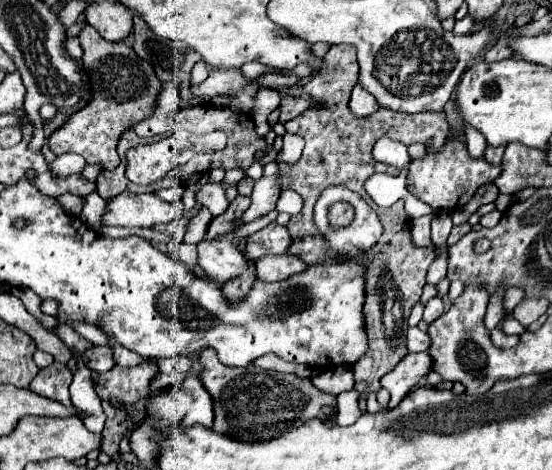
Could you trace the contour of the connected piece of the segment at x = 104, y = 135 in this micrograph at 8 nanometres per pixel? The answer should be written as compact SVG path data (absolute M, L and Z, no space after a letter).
M84 23L82 31L78 33L78 41L84 51L80 65L88 77L90 101L80 111L72 113L68 121L50 135L48 145L54 153L78 153L88 165L96 163L102 169L112 169L120 163L116 153L116 141L120 133L126 129L126 125L140 121L142 109L154 109L154 103L162 91L162 81L158 75L154 75L150 63L138 59L130 45L124 41L112 43L102 39L88 23Z

